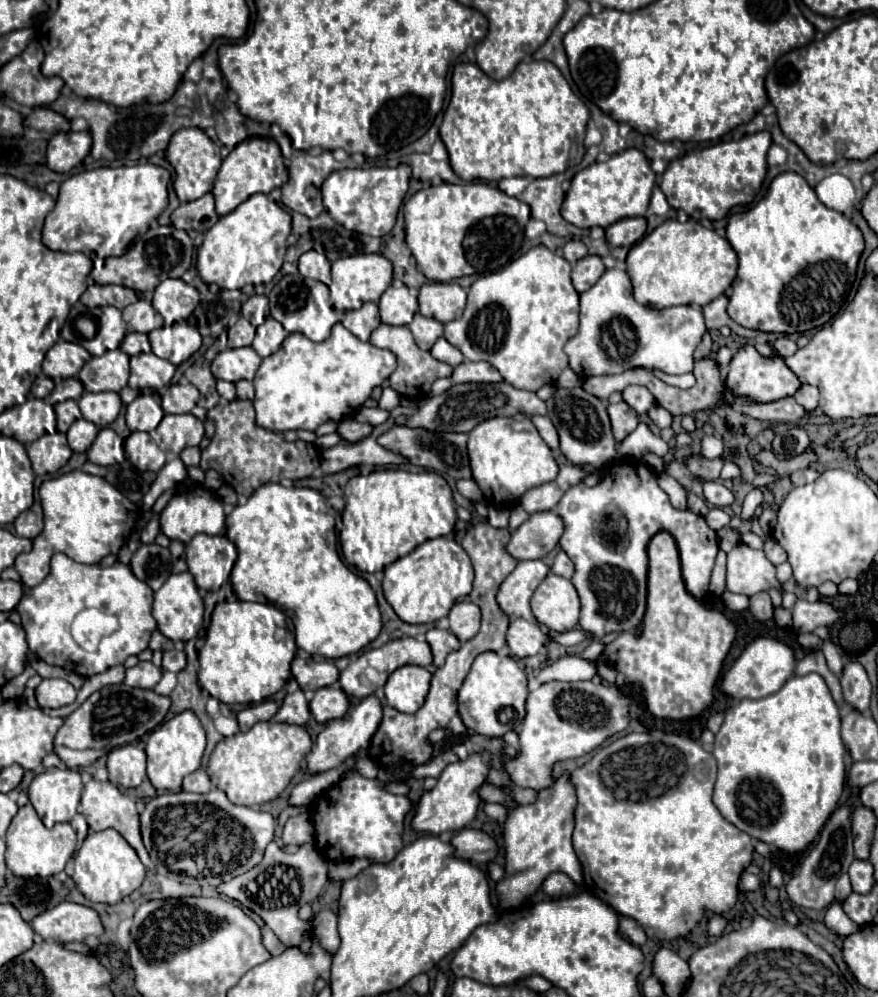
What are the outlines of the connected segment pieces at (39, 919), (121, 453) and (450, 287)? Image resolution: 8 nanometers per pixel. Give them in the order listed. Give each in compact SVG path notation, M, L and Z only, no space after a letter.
M63 901L53 909L39 913L31 921L31 927L43 939L51 939L57 943L83 941L87 937L103 935L103 925L97 913L91 907L69 903L69 901Z
M105 427L97 433L93 445L87 451L87 457L91 463L97 465L115 465L125 459L124 439L119 437L113 429Z
M425 283L419 289L419 313L443 323L459 319L467 293L457 283Z

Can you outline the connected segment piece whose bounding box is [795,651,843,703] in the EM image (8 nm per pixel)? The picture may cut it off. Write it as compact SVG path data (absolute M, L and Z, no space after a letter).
M811 651L811 653L807 653L801 661L797 661L797 669L795 669L795 673L797 673L797 675L819 673L819 675L827 681L827 685L829 685L829 689L831 689L835 701L837 701L837 703L843 703L843 695L841 695L839 679L829 671L827 661L825 661L825 655L823 655L821 651Z

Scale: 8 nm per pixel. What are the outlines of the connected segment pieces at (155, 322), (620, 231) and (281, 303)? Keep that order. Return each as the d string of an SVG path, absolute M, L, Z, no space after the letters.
M139 299L137 303L123 309L123 319L131 331L139 331L139 333L151 333L153 329L163 327L163 317L159 317L153 305L145 299Z
M631 217L609 225L605 237L613 247L631 247L645 235L645 231L647 231L647 219Z
M285 275L269 293L271 317L275 317L289 333L303 333L311 341L325 341L331 327L339 321L337 311L329 301L329 287L321 281L307 279L301 275Z

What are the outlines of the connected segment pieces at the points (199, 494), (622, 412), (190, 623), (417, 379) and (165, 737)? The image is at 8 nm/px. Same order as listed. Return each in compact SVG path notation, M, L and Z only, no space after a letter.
M197 489L173 495L161 513L161 531L169 539L189 543L197 533L219 535L225 527L225 511L213 491Z
M621 401L617 405L609 405L607 409L609 409L609 417L611 417L615 441L621 443L639 425L639 415L625 401Z
M189 571L171 575L163 583L163 587L155 593L153 617L157 621L157 629L173 641L189 641L197 635L197 631L201 629L201 623L203 623L203 599L201 599L197 585Z
M381 323L375 329L375 333L371 333L371 343L375 347L389 349L391 353L395 353L395 357L397 357L397 369L391 373L389 383L391 383L391 389L395 389L401 397L407 397L407 399L413 399L413 401L425 399L429 395L431 385L433 385L435 379L439 379L439 377L451 377L451 373L453 373L451 365L433 359L433 355L429 351L421 351L415 345L409 327L405 327L405 325L403 327L393 327L393 325Z
M183 711L157 727L147 739L147 777L157 791L181 791L183 777L197 771L206 748L206 733L193 711Z

